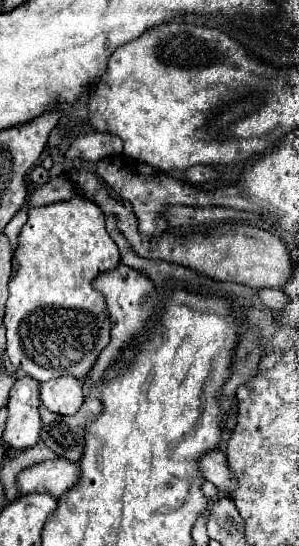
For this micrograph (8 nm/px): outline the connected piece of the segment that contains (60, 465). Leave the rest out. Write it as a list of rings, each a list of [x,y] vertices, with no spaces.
[[[54,459],[46,463],[36,463],[18,473],[16,485],[20,495],[46,493],[50,497],[60,497],[78,479],[78,467],[66,459]]]

